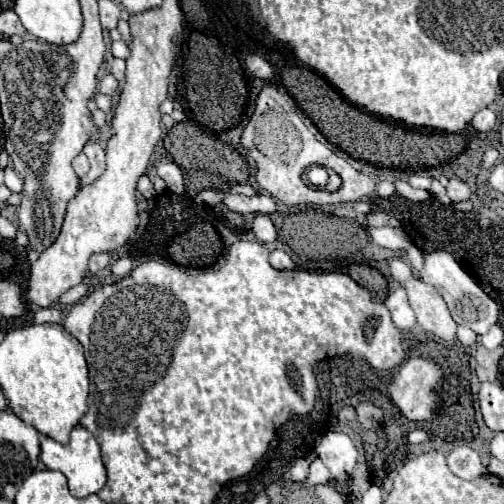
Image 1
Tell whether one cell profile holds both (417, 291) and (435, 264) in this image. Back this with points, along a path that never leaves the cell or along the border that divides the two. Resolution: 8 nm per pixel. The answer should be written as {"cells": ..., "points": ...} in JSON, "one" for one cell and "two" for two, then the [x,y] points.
{"cells":"two","points":[[417,273],[418,278],[422,282],[435,287],[439,294],[441,294],[457,325]]}

